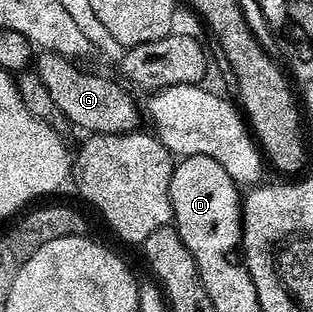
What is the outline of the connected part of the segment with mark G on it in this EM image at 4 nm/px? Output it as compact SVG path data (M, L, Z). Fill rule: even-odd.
M38 51L35 56L37 76L43 78L43 86L47 86L51 102L59 106L66 121L82 128L82 133L85 134L123 134L138 131L143 124L143 112L139 104L133 101L134 93L124 83L116 84L116 79L97 76L96 71L81 72L79 65L80 63L54 52Z

